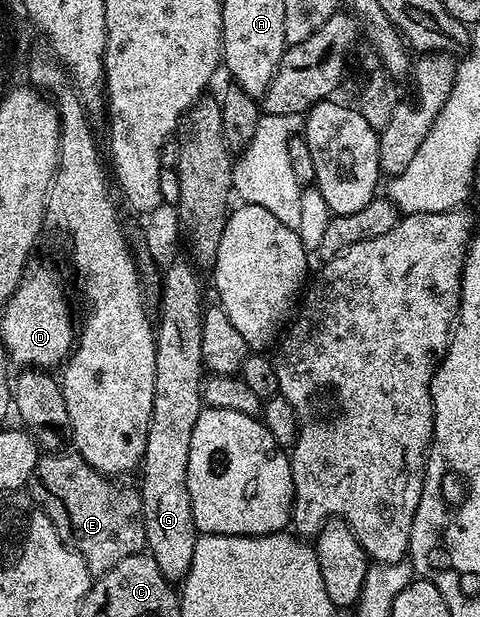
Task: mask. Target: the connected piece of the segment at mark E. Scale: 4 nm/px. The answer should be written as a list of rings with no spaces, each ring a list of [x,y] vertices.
[[[61,452],[40,456],[29,482],[31,500],[49,515],[57,535],[83,556],[93,575],[117,567],[129,555],[144,552],[147,540],[138,488],[134,484],[118,485],[118,480],[89,467],[80,453]]]

